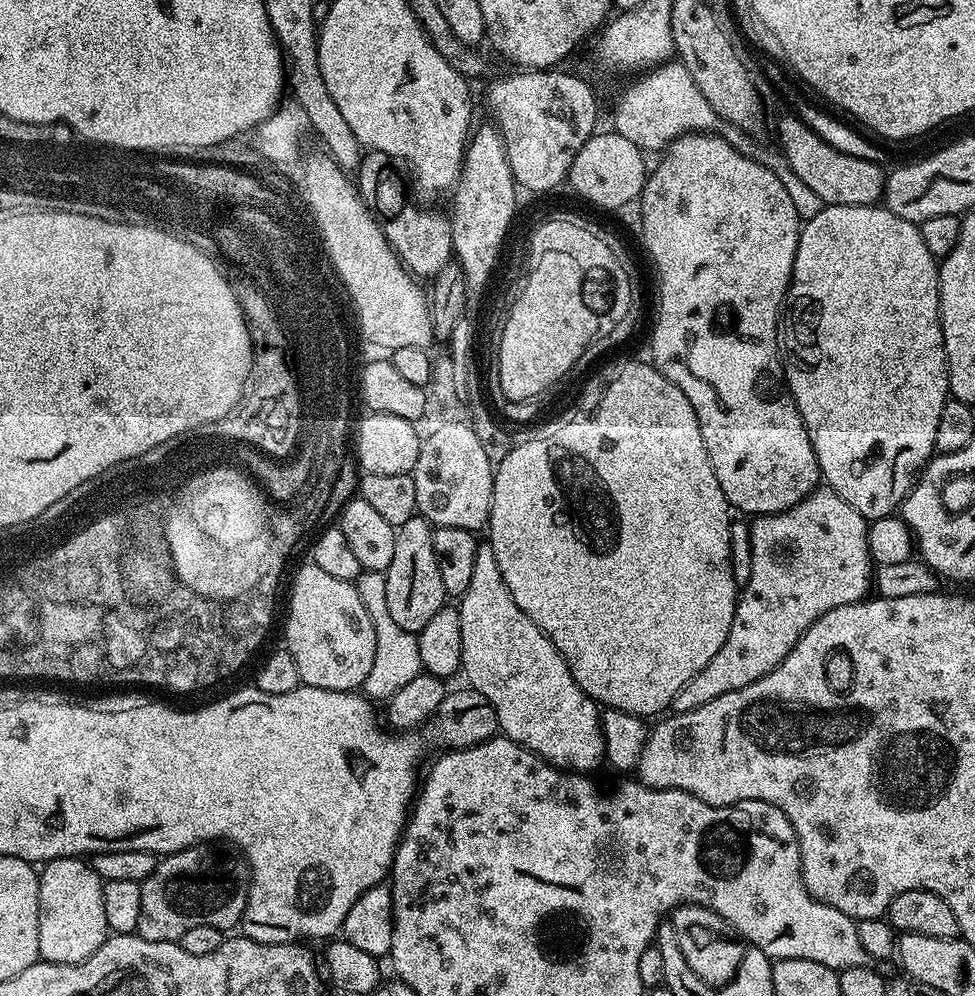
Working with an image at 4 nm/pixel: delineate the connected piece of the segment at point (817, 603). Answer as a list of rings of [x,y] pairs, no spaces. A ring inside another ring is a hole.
[[[827,486],[817,487],[788,512],[751,521],[752,577],[736,602],[730,634],[714,658],[672,699],[671,711],[692,712],[730,690],[758,682],[794,650],[798,638],[830,610],[858,604],[874,584],[874,561],[868,548],[870,524],[850,502]]]

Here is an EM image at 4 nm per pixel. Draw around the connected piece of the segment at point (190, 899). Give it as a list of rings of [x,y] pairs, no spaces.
[[[207,843],[196,844],[193,848],[178,850],[170,855],[157,859],[154,874],[141,884],[142,914],[138,914],[138,926],[135,935],[146,938],[150,942],[178,942],[186,930],[194,926],[214,926],[221,930],[229,930],[244,919],[244,907],[248,901],[248,882],[250,873],[248,865],[239,855],[227,856],[224,852],[215,852],[215,847]]]

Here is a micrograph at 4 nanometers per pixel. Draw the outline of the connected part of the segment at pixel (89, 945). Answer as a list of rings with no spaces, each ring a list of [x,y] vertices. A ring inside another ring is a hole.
[[[67,856],[47,861],[40,877],[40,917],[38,918],[38,950],[40,960],[49,964],[77,964],[98,946],[102,946],[110,933],[106,910],[102,906],[104,881],[94,874],[87,859]]]

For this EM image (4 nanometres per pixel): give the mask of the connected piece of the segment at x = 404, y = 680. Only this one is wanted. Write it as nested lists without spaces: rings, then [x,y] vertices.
[[[364,570],[356,577],[354,583],[358,590],[358,598],[362,598],[362,606],[366,606],[366,614],[370,614],[370,622],[374,626],[374,666],[370,666],[370,674],[366,674],[362,692],[373,702],[387,702],[394,694],[398,694],[398,690],[402,690],[402,686],[422,675],[418,636],[417,633],[402,630],[402,626],[398,626],[398,622],[390,618],[390,610],[386,610],[384,573]]]

